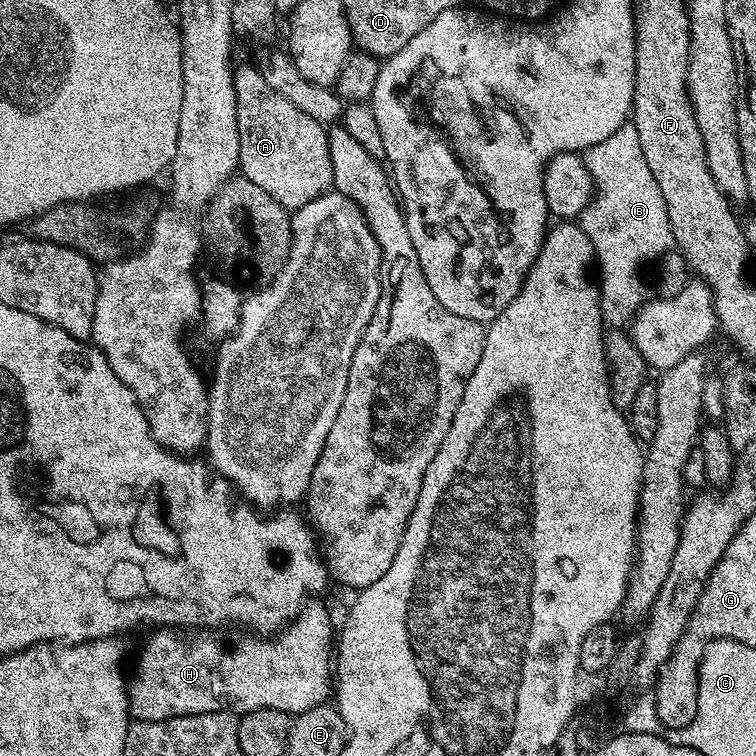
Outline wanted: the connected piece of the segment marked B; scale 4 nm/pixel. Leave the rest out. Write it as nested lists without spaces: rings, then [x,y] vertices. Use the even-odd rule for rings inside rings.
[[[631,122],[623,124],[623,126],[618,130],[614,130],[614,134],[610,134],[610,138],[606,138],[606,142],[598,142],[598,146],[590,146],[584,151],[584,153],[582,153],[582,159],[586,166],[586,170],[590,170],[590,174],[594,181],[594,195],[592,203],[588,204],[584,213],[578,217],[578,223],[580,228],[586,234],[586,238],[590,238],[594,260],[598,265],[598,268],[600,264],[600,280],[598,276],[598,287],[600,289],[600,313],[602,314],[605,325],[607,325],[609,329],[624,330],[631,325],[637,312],[639,312],[646,303],[644,284],[640,281],[640,271],[643,270],[644,264],[649,263],[648,265],[651,265],[673,247],[670,218],[666,214],[666,202],[662,198],[662,190],[658,190],[658,182],[654,182],[654,174],[650,174],[650,166],[646,166],[646,158],[642,158],[642,145],[638,143],[638,130]]]

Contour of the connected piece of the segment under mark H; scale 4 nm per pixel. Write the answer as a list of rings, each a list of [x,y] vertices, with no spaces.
[[[305,603],[300,613],[271,638],[257,638],[252,634],[240,634],[237,640],[219,640],[216,634],[185,634],[180,630],[161,629],[153,631],[153,636],[144,644],[136,665],[131,665],[128,685],[128,715],[133,721],[162,722],[175,716],[189,716],[190,714],[206,714],[207,712],[234,712],[243,714],[254,710],[282,710],[289,714],[305,712],[319,704],[329,703],[334,692],[334,628],[332,632],[332,616],[320,604]]]

